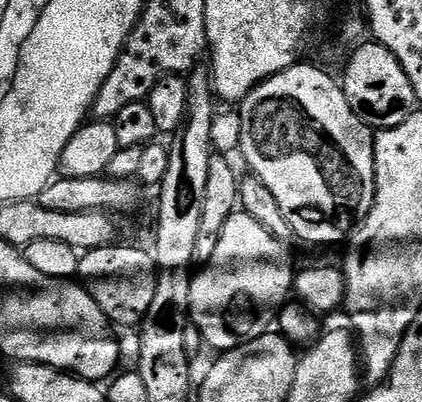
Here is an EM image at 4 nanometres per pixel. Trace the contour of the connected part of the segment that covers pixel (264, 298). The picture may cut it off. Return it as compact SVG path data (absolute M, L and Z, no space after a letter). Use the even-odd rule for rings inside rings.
M237 212L226 220L214 256L201 269L204 271L193 277L190 288L190 322L198 328L208 350L238 349L273 329L278 311L294 290L292 258L284 246L254 216Z

